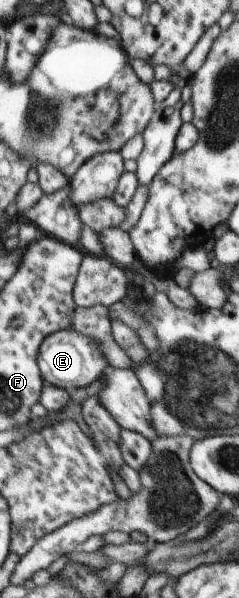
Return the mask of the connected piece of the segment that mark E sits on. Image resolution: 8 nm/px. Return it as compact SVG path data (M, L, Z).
M71 328L46 336L39 345L36 361L42 380L68 392L89 386L103 374L104 368L109 366L98 342Z

